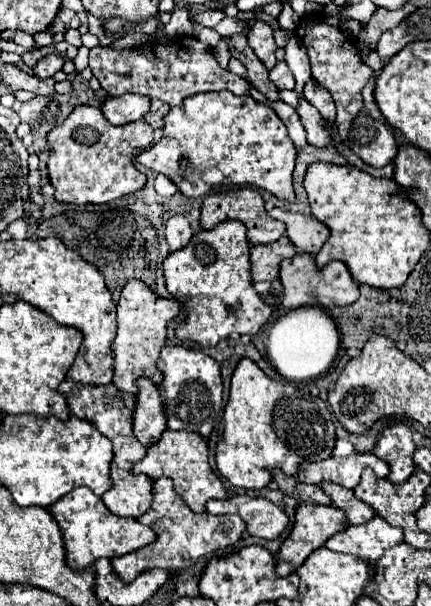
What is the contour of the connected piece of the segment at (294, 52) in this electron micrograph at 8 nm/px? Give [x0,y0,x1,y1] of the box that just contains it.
[286,36,312,86]

